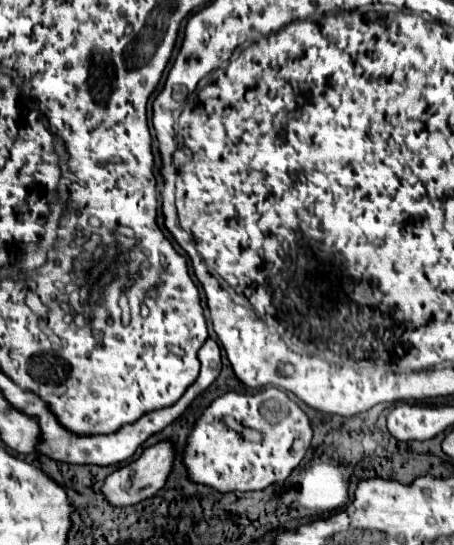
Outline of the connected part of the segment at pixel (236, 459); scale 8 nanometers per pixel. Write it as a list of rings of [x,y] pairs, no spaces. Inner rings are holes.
[[[266,388],[258,394],[228,392],[216,398],[196,422],[184,452],[184,464],[190,480],[212,486],[220,492],[262,490],[270,484],[282,484],[290,476],[306,456],[312,434],[314,430],[308,414],[284,390]],[[224,416],[232,416],[242,422],[242,426],[254,428],[264,440],[246,442],[246,438],[238,438],[234,430],[226,430],[226,426],[222,426]]]

